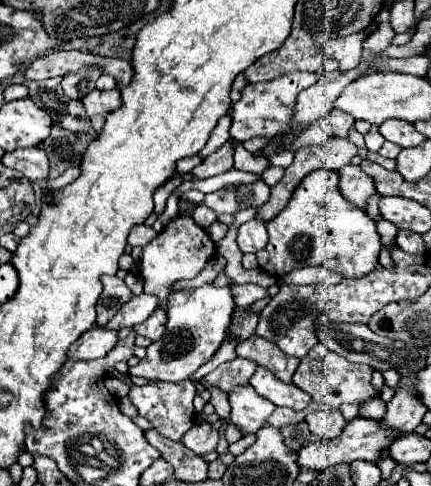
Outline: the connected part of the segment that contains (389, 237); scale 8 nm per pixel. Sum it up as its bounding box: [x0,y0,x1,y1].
[376,220,398,250]

